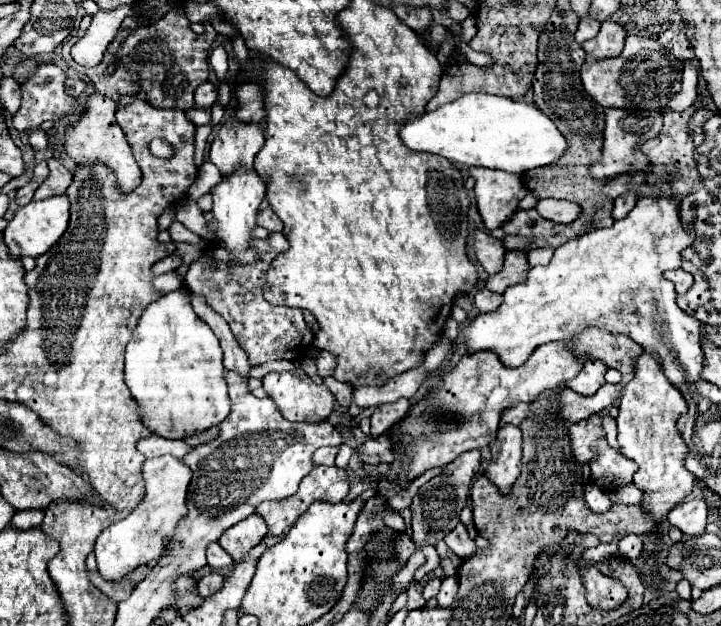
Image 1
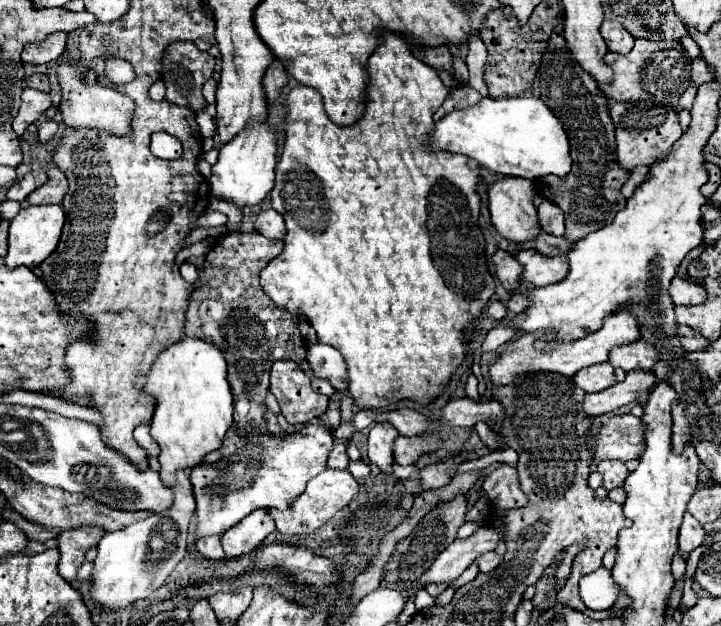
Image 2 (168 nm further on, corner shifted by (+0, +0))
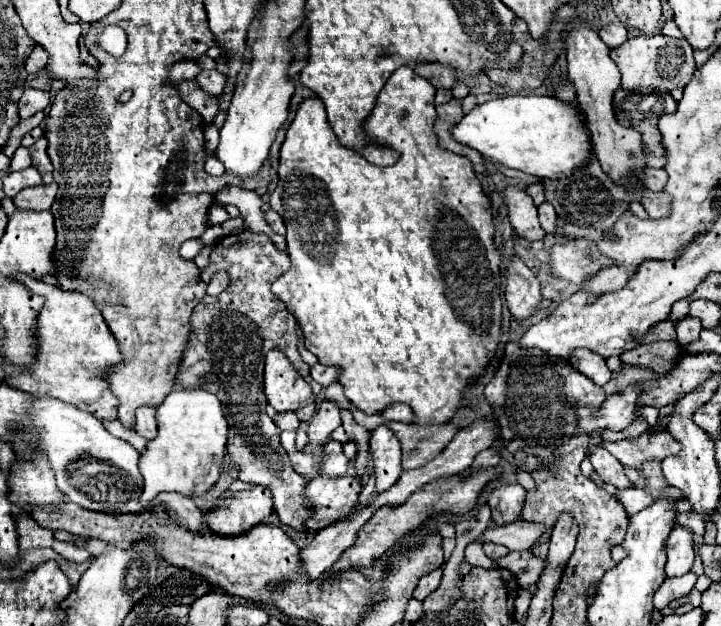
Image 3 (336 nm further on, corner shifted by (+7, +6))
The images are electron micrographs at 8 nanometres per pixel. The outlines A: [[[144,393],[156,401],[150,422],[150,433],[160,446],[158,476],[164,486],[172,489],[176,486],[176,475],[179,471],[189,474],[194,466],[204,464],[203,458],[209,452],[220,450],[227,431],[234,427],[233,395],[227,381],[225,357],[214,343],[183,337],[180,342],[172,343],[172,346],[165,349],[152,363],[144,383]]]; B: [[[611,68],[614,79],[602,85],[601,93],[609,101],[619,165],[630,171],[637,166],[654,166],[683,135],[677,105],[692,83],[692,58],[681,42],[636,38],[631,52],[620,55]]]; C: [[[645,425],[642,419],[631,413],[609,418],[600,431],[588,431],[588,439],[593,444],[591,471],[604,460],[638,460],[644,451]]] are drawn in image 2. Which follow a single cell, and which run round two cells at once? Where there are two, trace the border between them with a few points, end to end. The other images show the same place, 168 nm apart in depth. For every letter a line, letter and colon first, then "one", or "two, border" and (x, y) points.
A: one
B: two, border (609, 102), (611, 100), (652, 100), (660, 104), (669, 104), (676, 107)
C: one

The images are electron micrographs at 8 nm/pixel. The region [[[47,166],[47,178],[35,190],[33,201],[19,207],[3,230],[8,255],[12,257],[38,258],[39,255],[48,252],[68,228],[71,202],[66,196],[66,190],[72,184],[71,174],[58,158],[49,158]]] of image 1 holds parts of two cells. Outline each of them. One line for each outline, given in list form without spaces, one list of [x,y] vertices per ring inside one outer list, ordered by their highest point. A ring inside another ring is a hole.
[[[58,158],[47,160],[48,175],[34,192],[34,200],[44,200],[51,196],[66,194],[71,186],[71,174]]]
[[[60,194],[44,200],[33,199],[26,206],[19,207],[2,233],[7,244],[8,255],[18,258],[31,256],[35,259],[44,252],[48,252],[68,228],[70,206],[69,197],[66,194]]]

